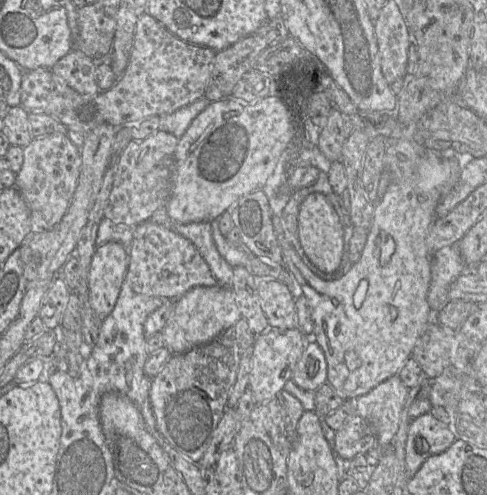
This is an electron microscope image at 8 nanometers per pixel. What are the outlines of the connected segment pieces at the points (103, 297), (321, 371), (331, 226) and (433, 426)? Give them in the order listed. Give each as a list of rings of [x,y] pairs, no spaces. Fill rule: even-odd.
[[[107,242],[95,249],[88,276],[89,301],[100,321],[116,304],[128,263],[128,250],[119,242]]]
[[[308,338],[291,380],[299,388],[312,392],[327,383],[327,362],[323,350],[317,342],[309,341]]]
[[[313,192],[302,201],[298,213],[297,238],[317,273],[333,276],[338,271],[343,256],[343,229],[334,207],[325,195]]]
[[[430,412],[412,420],[405,447],[409,478],[417,473],[428,457],[444,452],[455,440],[449,426],[435,419]]]

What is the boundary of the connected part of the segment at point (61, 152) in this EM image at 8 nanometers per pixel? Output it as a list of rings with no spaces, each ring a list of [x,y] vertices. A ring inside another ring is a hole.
[[[65,134],[34,138],[23,148],[23,163],[14,187],[28,208],[33,230],[50,230],[61,221],[75,192],[80,168],[80,149]]]

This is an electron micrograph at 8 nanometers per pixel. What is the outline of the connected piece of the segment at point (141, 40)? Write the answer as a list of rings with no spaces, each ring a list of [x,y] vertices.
[[[144,13],[140,19],[138,20],[135,28],[134,33],[134,40],[133,45],[130,53],[130,59],[127,64],[127,67],[121,77],[119,77],[115,84],[106,91],[99,91],[96,94],[89,95],[89,94],[80,94],[74,89],[72,89],[70,86],[68,86],[65,81],[54,74],[51,70],[51,68],[36,68],[34,70],[27,70],[22,71],[22,80],[21,80],[21,87],[20,87],[20,106],[22,106],[28,113],[44,113],[47,115],[50,115],[60,121],[62,124],[64,124],[68,130],[74,130],[83,134],[86,134],[90,130],[94,129],[100,124],[110,124],[114,126],[115,128],[119,127],[131,127],[133,125],[138,124],[144,119],[155,117],[155,116],[165,116],[168,114],[171,114],[175,112],[176,110],[185,107],[196,100],[204,97],[205,91],[207,89],[207,86],[209,84],[210,75],[212,72],[212,65],[214,58],[216,56],[216,51],[214,51],[211,48],[205,47],[205,46],[198,46],[194,45],[192,43],[187,43],[180,38],[176,37],[172,33],[170,33],[162,24],[160,24],[155,18],[153,18],[150,14]]]

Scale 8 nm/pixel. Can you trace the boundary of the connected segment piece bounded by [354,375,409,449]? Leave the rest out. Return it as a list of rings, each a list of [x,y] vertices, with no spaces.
[[[394,375],[354,400],[358,415],[373,427],[380,449],[392,446],[408,390],[401,378]]]

